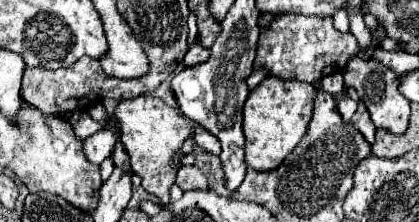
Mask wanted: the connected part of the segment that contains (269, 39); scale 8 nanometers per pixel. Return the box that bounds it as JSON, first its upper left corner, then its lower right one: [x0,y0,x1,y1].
[254,16,358,82]

